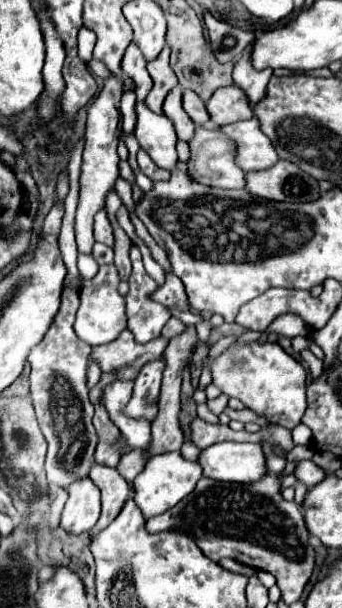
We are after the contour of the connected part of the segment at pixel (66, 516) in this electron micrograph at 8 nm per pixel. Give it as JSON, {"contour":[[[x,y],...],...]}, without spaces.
{"contour":[[[89,477],[69,485],[69,499],[61,515],[61,527],[69,533],[91,531],[101,513],[101,499],[97,485]]]}

